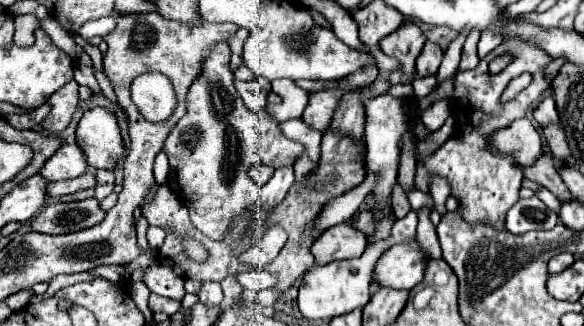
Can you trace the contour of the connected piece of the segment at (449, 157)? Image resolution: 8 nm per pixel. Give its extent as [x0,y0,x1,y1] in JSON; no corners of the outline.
[415,40,551,230]

